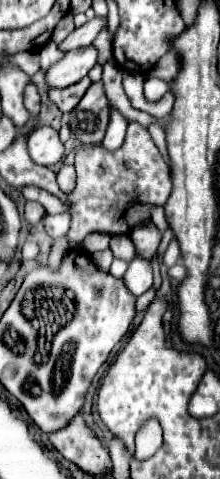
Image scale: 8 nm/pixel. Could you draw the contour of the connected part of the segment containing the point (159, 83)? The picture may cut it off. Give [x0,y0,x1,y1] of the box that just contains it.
[145,78,169,102]

